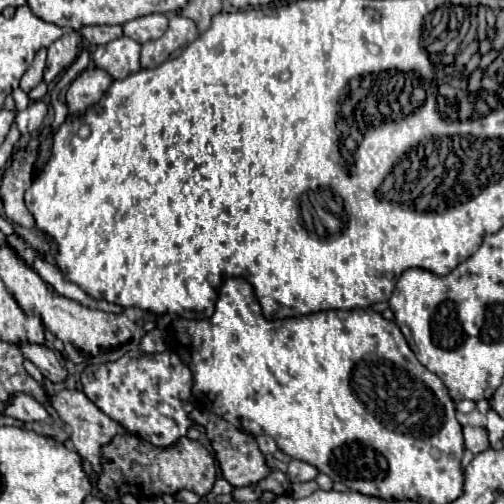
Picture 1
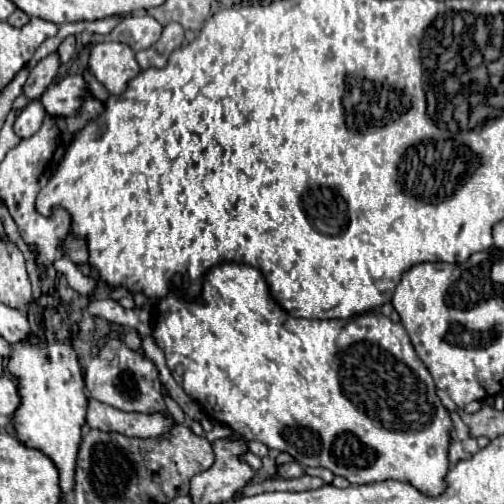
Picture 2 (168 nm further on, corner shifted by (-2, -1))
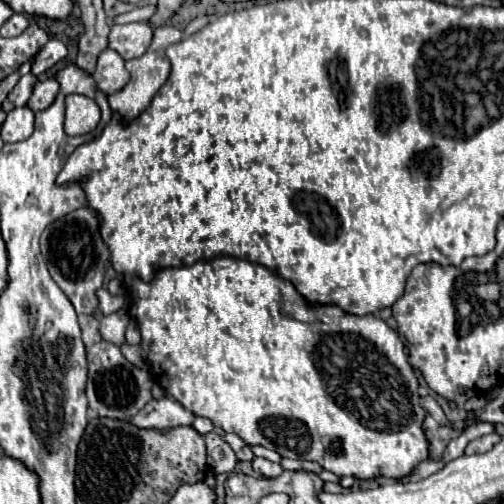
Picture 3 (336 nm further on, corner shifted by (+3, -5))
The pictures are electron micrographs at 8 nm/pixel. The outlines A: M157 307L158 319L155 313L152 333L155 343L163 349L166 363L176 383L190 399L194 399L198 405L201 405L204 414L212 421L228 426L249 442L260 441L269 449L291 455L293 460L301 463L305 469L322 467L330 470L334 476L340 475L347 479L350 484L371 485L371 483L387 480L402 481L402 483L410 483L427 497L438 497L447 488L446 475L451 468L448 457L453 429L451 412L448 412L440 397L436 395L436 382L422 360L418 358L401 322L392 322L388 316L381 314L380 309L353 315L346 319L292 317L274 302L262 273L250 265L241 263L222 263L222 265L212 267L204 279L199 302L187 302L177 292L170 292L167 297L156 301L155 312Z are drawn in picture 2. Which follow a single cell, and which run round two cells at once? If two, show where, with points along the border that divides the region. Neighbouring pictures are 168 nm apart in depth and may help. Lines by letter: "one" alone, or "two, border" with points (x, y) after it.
A: one

